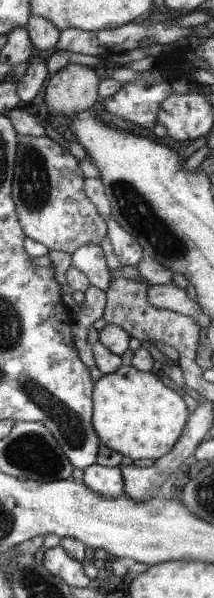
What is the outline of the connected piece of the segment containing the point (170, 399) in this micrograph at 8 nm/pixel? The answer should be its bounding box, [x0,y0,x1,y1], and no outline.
[95,364,188,460]

